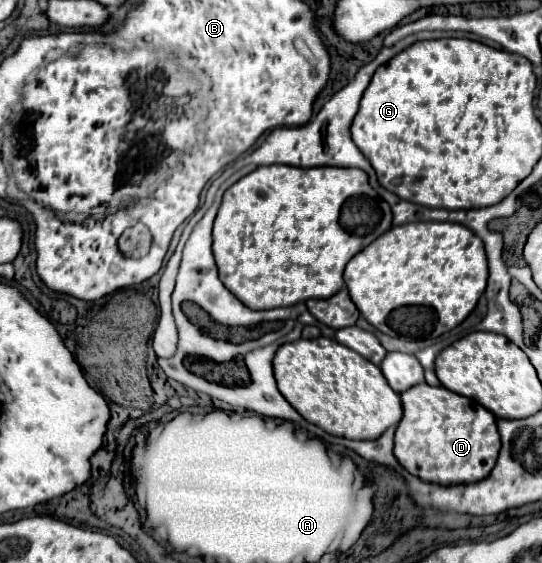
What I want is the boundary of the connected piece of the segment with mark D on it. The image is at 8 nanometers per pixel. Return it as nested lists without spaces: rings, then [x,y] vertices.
[[[428,383],[414,385],[408,391],[404,391],[400,397],[404,407],[404,417],[394,433],[394,455],[402,467],[406,467],[412,475],[424,481],[438,485],[474,483],[490,475],[500,451],[500,435],[496,429],[496,417],[488,409],[484,409],[474,399],[462,397],[442,385],[432,387]]]

